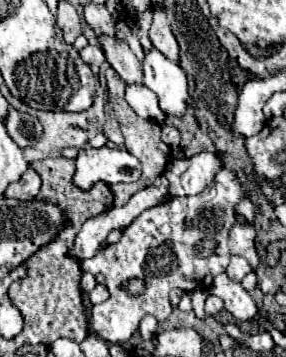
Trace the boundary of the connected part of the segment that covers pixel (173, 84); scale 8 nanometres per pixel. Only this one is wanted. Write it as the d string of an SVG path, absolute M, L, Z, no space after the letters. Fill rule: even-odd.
M153 48L145 54L143 84L157 94L159 108L167 116L183 118L189 102L189 86L187 76L179 64L173 64Z

